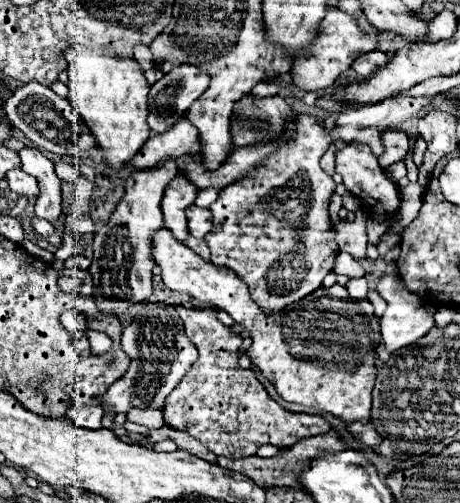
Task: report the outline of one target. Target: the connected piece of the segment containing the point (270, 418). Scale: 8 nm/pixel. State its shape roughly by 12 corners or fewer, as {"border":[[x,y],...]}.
{"border":[[179,305],[199,359],[163,419],[215,455],[241,459],[331,431],[291,413],[213,307]]}

